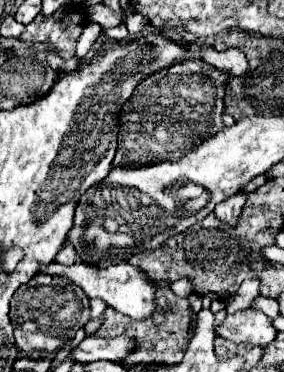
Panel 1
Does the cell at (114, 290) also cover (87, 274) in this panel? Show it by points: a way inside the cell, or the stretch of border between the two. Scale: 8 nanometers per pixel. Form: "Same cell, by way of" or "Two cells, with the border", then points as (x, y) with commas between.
Same cell, by way of (100, 289)

